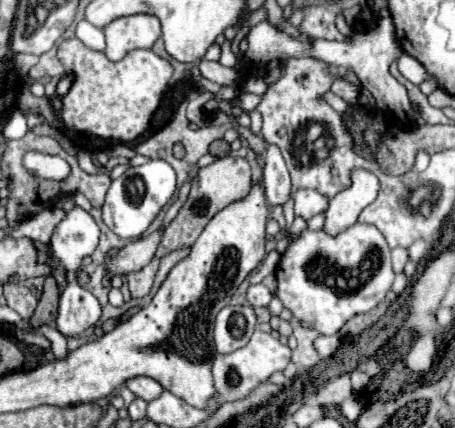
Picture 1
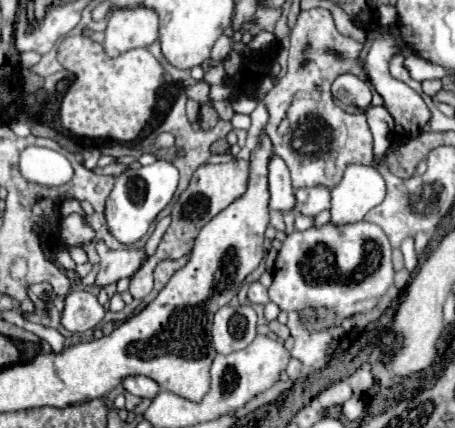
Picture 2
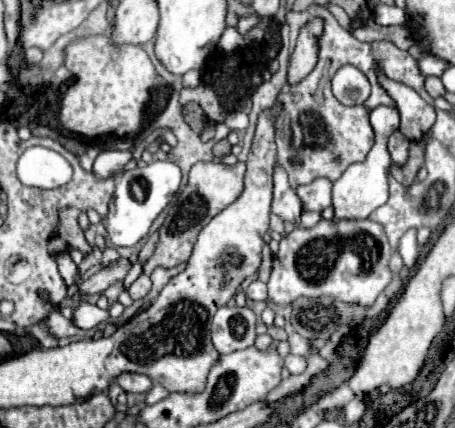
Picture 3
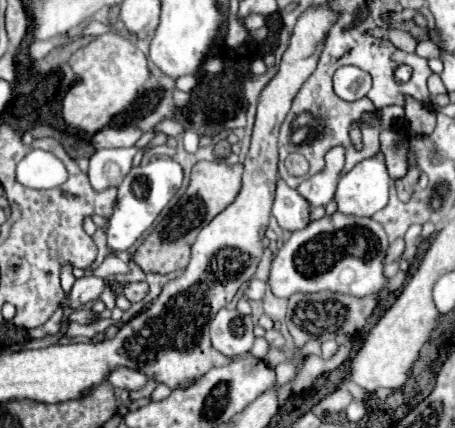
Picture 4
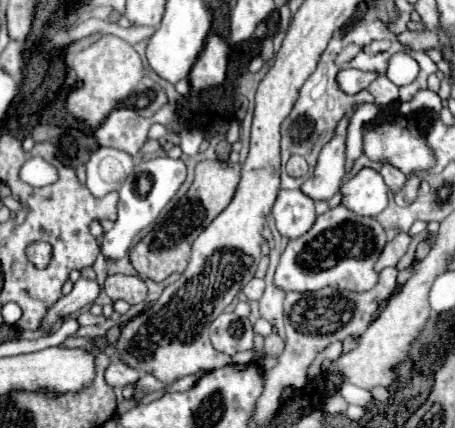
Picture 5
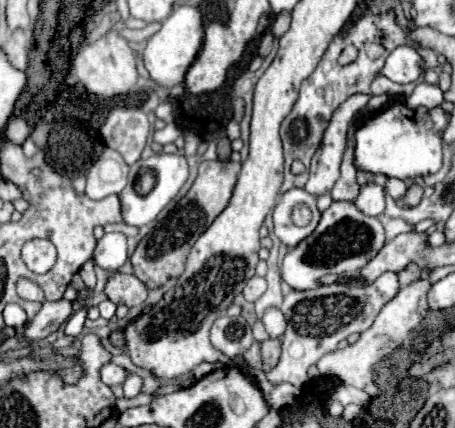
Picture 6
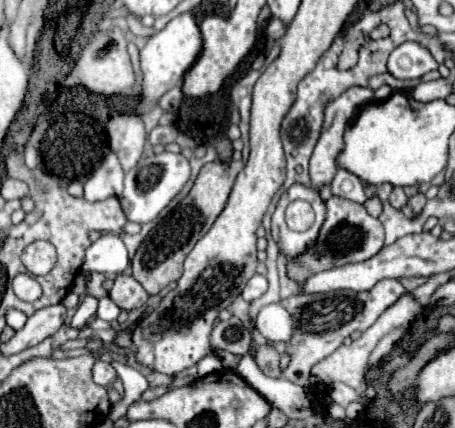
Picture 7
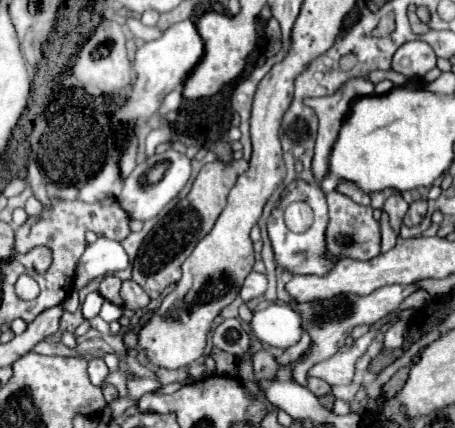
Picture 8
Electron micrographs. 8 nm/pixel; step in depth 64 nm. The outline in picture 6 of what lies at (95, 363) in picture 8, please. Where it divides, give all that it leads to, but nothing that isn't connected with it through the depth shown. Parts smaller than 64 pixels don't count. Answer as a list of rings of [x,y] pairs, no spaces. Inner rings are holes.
[[[106,364],[106,366],[100,370],[100,376],[102,376],[104,384],[116,386],[116,384],[124,384],[124,380],[126,380],[126,376],[128,376],[128,370],[122,368],[122,366],[116,366],[116,364]]]

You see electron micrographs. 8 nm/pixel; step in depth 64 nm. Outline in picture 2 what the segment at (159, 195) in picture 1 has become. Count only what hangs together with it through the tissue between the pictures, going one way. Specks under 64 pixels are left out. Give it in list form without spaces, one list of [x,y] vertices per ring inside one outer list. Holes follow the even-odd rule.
[[[156,160],[150,166],[140,166],[140,168],[128,168],[116,178],[116,184],[106,200],[106,224],[112,232],[112,236],[130,246],[138,242],[158,216],[158,212],[172,200],[174,192],[178,186],[178,170],[174,164],[166,160]]]

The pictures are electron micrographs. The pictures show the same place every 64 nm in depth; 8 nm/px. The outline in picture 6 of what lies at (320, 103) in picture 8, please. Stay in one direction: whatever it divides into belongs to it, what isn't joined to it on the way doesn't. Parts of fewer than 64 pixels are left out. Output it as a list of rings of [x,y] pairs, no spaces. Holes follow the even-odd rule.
[[[354,94],[350,96],[332,116],[332,122],[324,134],[324,140],[312,158],[310,166],[310,180],[306,182],[304,190],[312,196],[330,194],[336,180],[340,178],[340,162],[346,150],[346,132],[354,122],[358,110],[368,104],[370,96]]]

